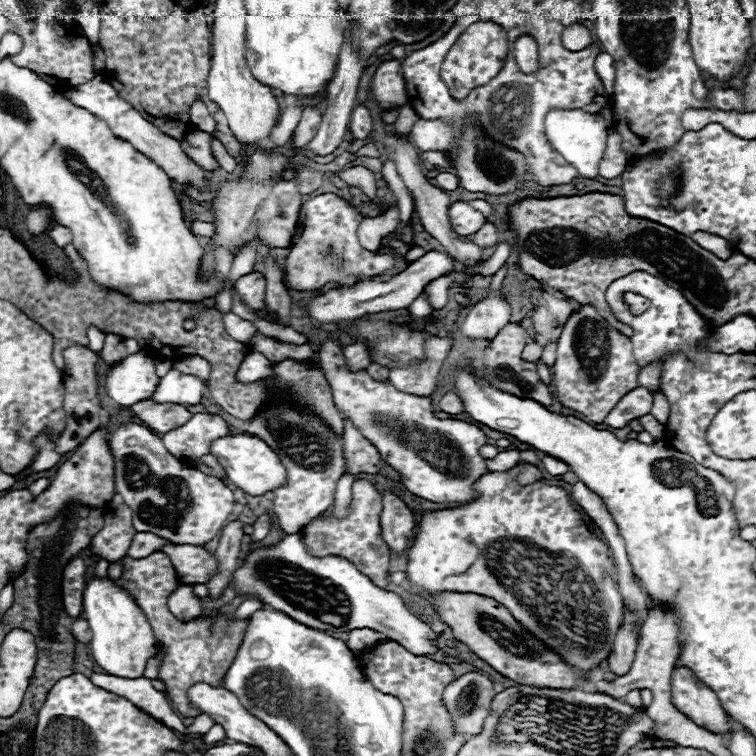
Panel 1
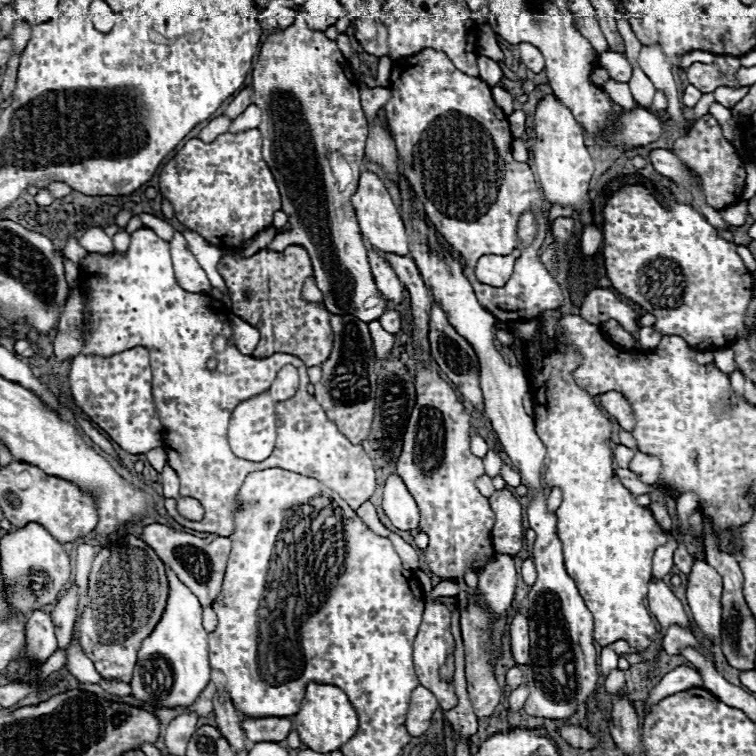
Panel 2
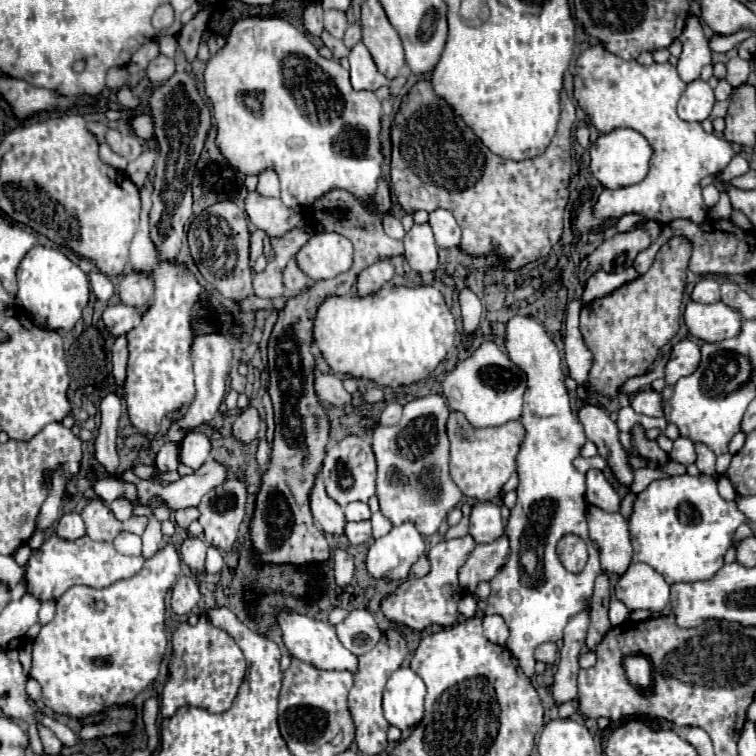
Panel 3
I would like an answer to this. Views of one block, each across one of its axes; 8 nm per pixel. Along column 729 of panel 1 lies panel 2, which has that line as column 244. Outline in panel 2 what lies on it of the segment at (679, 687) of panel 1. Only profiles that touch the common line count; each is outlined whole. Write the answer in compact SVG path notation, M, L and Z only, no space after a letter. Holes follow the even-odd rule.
M260 716L260 718L242 718L242 730L252 742L282 742L292 730L288 718Z

